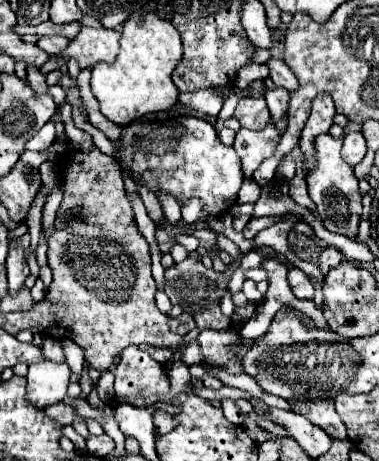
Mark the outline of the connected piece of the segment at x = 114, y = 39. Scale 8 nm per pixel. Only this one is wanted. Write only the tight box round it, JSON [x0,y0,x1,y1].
[40,27,120,75]

